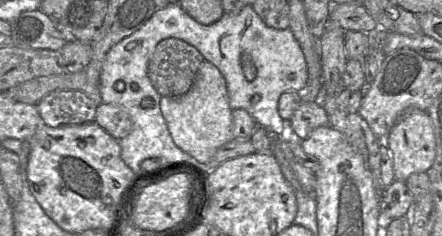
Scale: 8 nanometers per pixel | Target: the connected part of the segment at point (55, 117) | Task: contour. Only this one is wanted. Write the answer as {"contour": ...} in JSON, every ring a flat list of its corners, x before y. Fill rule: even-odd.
{"contour":[[56,90,36,105,42,123,48,127,93,123,96,104,85,93,76,90]]}

